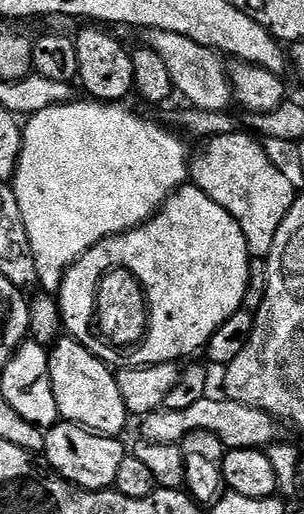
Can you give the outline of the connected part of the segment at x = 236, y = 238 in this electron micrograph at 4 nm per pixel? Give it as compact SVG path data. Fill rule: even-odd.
M194 184L180 186L156 210L155 215L142 222L140 226L134 226L123 234L102 238L96 246L85 251L63 273L57 291L59 315L63 317L62 329L76 342L91 350L93 356L97 356L112 368L120 365L117 356L112 351L106 350L106 347L96 347L94 339L88 335L88 321L95 279L99 277L104 267L116 264L132 267L147 284L154 313L147 324L148 336L145 344L134 354L130 365L152 366L162 362L178 363L179 358L187 358L198 350L200 353L206 347L209 336L213 336L213 332L217 332L217 328L221 328L221 324L225 324L225 320L229 320L233 312L244 309L246 302L243 301L247 298L247 285L251 282L253 259L247 250L245 232L241 232L241 224L237 224L237 220L233 220L233 216L229 216L229 212L225 212L221 204L209 200L209 196L205 196L205 192L198 190Z

